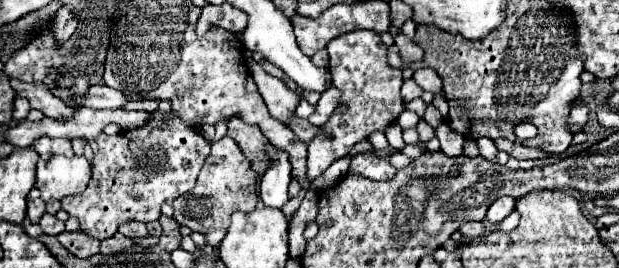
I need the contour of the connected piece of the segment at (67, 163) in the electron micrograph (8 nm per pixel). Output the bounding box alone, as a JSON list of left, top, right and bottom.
[36,156,92,202]

